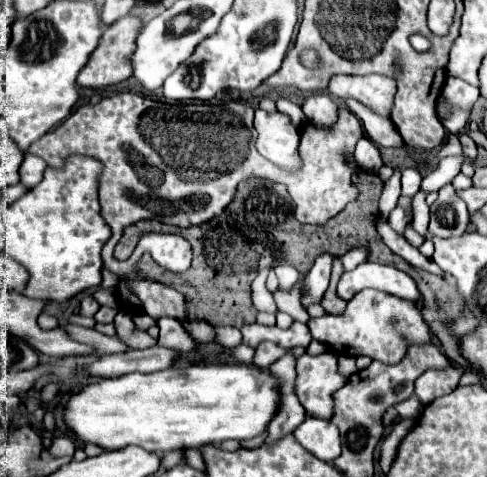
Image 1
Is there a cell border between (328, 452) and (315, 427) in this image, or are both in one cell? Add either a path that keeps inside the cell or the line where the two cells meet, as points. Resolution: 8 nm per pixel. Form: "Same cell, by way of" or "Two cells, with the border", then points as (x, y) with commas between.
Same cell, by way of (320, 447)

